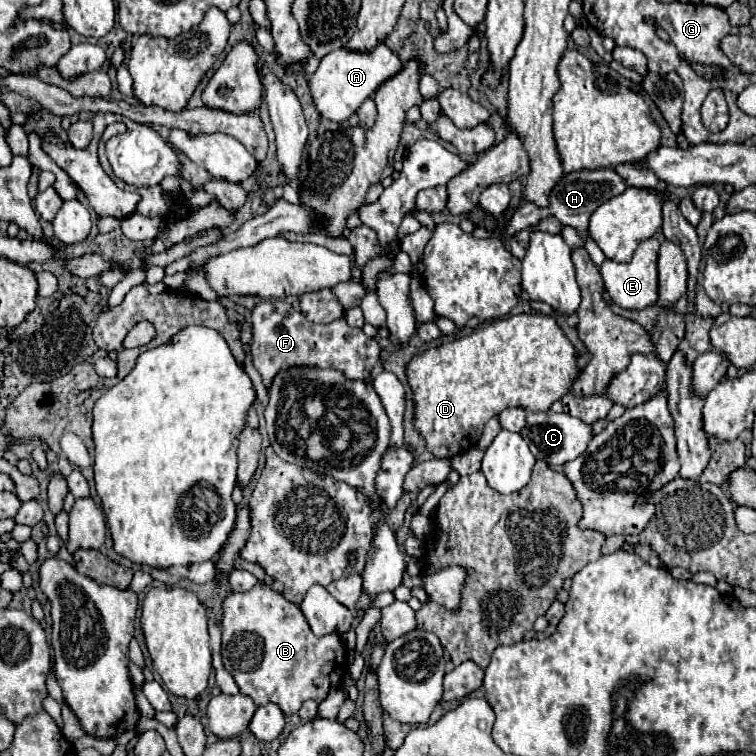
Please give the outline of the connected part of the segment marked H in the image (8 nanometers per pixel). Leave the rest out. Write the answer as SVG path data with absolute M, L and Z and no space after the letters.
M582 169L582 171L566 173L566 175L554 185L554 189L552 189L552 193L550 193L550 205L548 205L548 207L538 207L538 205L526 201L520 209L516 209L516 213L514 213L514 217L512 217L512 221L510 221L510 225L508 225L508 229L506 229L504 233L496 235L496 233L490 233L490 231L482 229L482 227L476 227L476 229L472 231L472 235L474 235L474 237L500 237L500 239L504 239L504 237L512 237L514 233L526 229L526 227L532 227L532 225L538 223L540 219L554 217L554 219L558 219L562 225L572 225L572 227L584 237L584 241L586 241L586 251L588 251L590 259L594 261L596 267L600 267L600 265L604 263L606 255L604 255L602 249L586 235L586 231L588 231L588 221L590 221L590 215L596 211L598 205L606 203L606 201L612 199L614 195L624 193L624 189L626 189L626 183L622 181L622 177L620 177L614 169L594 169L594 171Z

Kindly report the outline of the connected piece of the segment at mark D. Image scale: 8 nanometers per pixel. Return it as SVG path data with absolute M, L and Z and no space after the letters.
M520 313L482 325L468 337L458 337L452 343L428 349L408 363L406 375L416 403L414 425L424 435L428 449L442 459L454 457L474 447L488 419L500 415L500 411L508 407L522 407L526 411L548 411L554 401L562 399L570 391L572 383L580 375L580 369L578 353L564 331L558 327L554 317L542 313Z

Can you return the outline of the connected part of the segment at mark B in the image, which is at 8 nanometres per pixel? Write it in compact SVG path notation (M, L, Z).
M258 583L246 593L230 593L222 603L222 663L224 669L234 677L242 695L254 699L254 703L266 705L276 703L286 715L298 713L302 701L314 699L322 701L332 687L340 687L346 671L346 647L338 633L316 637L304 619L300 607L290 603L282 593L276 593L266 583Z

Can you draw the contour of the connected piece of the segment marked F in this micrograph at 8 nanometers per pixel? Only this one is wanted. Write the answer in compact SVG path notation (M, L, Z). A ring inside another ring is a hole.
M260 301L252 309L252 325L254 325L254 341L250 345L252 363L256 371L262 375L266 389L274 377L292 367L318 367L318 369L336 369L342 371L346 379L366 381L380 361L380 345L376 339L366 337L362 329L350 327L344 317L328 323L314 325L308 323L302 313L294 311L284 301Z

